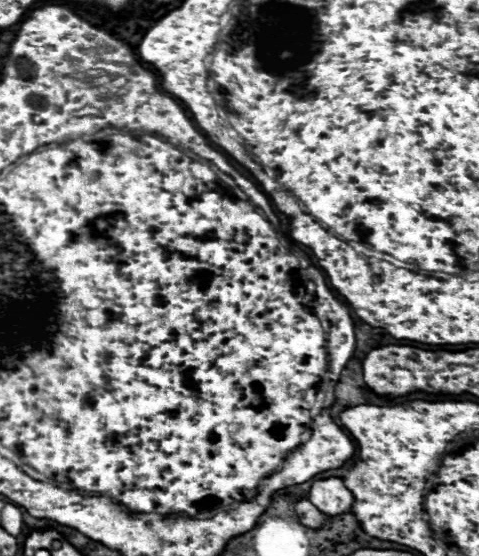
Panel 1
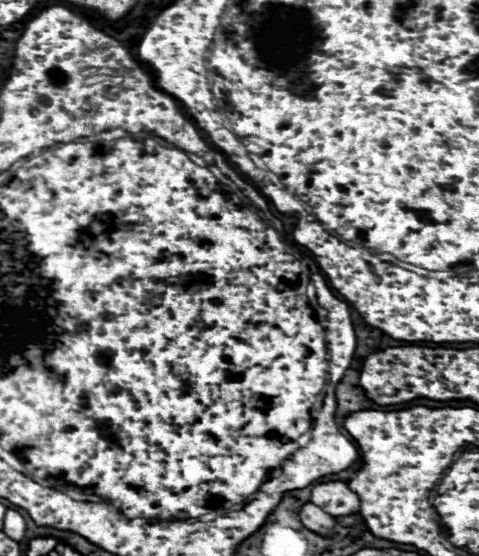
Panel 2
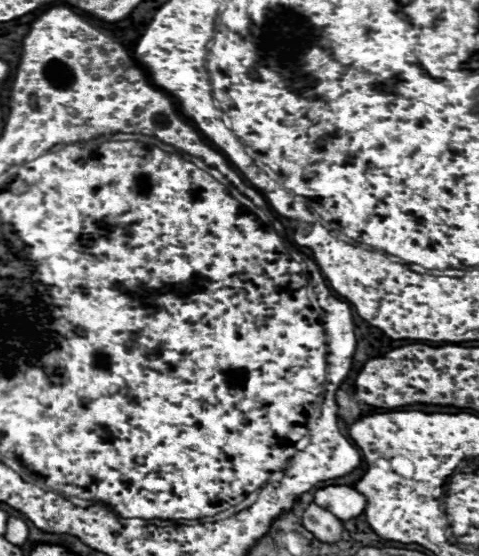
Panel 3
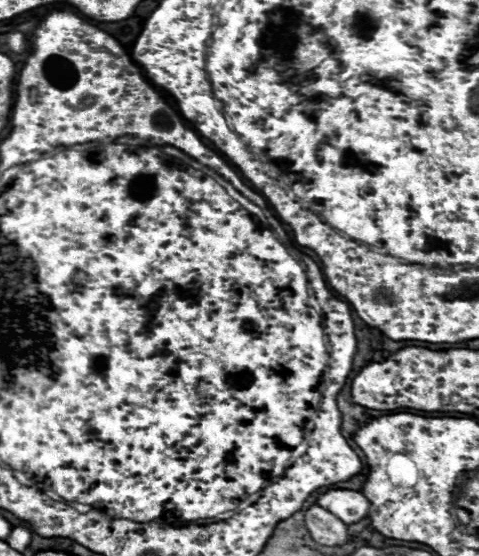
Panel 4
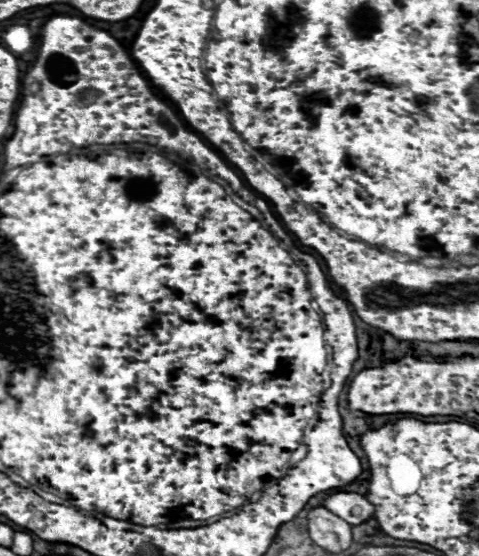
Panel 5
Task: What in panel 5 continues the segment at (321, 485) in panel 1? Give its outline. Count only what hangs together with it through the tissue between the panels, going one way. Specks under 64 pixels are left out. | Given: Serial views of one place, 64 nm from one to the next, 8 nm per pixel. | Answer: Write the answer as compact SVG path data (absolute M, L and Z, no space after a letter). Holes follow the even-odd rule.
M336 492L330 494L324 502L324 508L328 508L330 512L334 512L336 516L340 516L342 520L346 520L350 526L358 526L362 522L366 522L368 518L372 518L374 508L372 504L356 492Z

